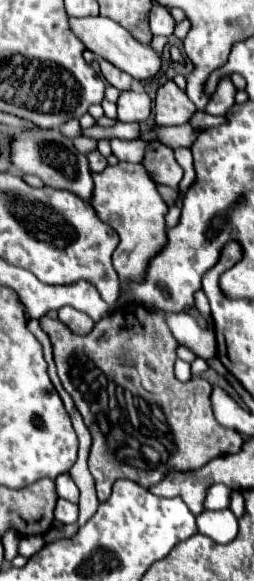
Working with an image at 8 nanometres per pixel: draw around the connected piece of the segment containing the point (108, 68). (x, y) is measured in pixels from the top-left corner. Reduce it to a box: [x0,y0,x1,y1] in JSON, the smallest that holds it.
[101,61,133,91]

